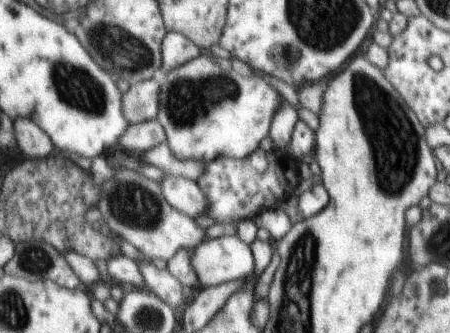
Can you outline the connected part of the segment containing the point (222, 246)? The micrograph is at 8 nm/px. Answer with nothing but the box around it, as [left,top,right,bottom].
[189,235,254,288]

